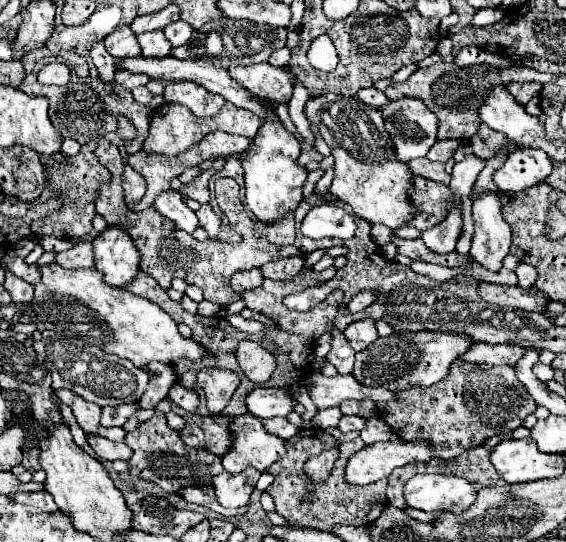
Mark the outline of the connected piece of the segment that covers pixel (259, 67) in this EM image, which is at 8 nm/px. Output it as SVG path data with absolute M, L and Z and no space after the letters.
M268 62L230 66L230 76L256 96L270 102L288 102L292 96L292 74L288 68L274 68Z

